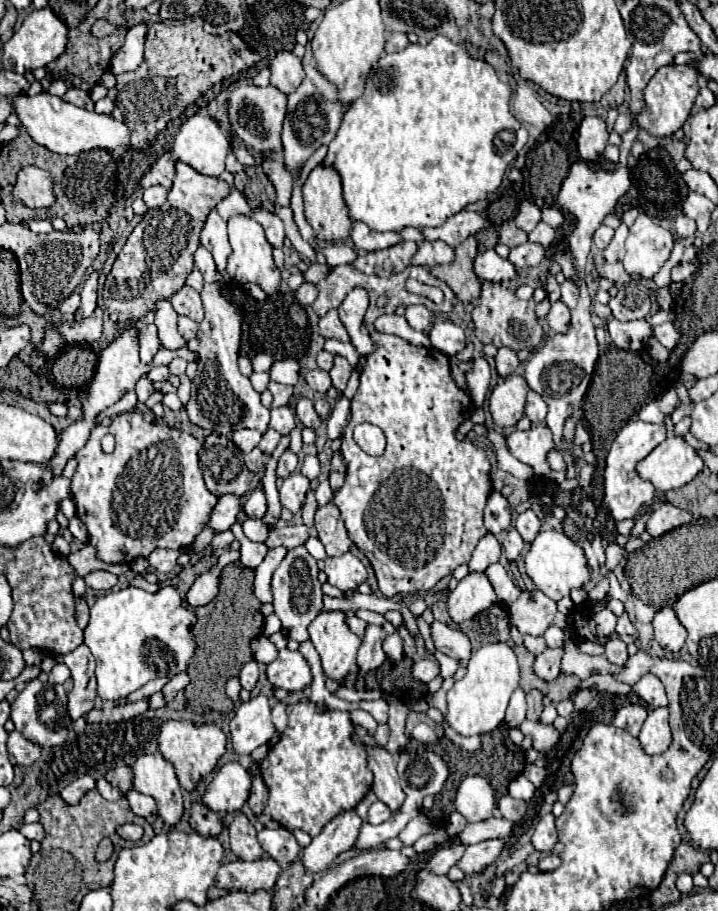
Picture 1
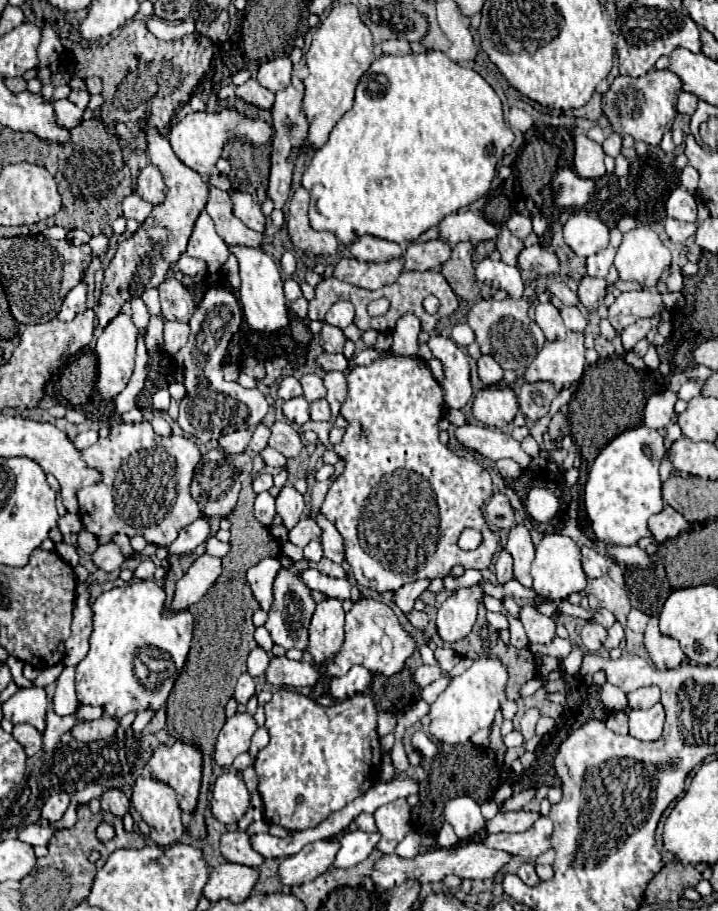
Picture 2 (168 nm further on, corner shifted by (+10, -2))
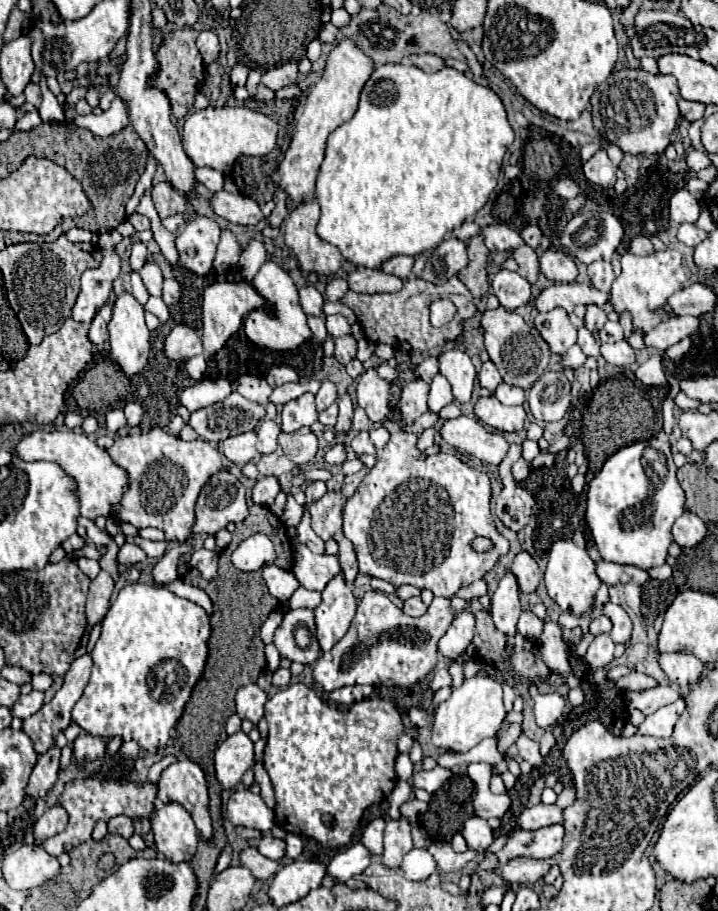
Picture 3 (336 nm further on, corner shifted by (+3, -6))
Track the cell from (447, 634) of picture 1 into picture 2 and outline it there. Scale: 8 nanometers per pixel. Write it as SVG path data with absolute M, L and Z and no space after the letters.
M409 611L409 615L407 615L407 619L409 619L409 623L417 629L417 631L423 631L425 627L427 627L427 615L425 615L425 611Z

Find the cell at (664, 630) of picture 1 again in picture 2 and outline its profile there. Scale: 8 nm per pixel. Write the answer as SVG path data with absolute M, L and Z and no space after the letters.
M651 617L645 631L645 647L651 655L651 661L657 669L675 669L683 663L685 653L681 651L679 643L667 635L661 635L657 617Z

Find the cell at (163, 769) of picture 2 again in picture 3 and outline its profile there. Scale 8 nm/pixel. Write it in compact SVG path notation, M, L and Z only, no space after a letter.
M182 759L166 767L160 775L158 799L168 803L180 803L194 819L204 839L210 839L210 811L208 811L208 787L200 765L190 759Z

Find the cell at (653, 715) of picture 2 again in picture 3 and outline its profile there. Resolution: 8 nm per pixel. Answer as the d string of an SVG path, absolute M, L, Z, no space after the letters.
M678 699L676 703L670 703L658 709L656 713L648 715L644 723L638 727L638 733L650 737L670 737L682 711L684 711L684 699Z

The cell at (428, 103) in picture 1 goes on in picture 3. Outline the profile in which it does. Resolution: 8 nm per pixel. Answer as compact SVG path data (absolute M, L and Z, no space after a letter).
M404 63L380 65L380 67L376 67L376 71L370 75L368 83L364 85L362 95L360 95L360 105L358 105L358 111L354 113L354 117L350 121L342 123L328 137L326 157L322 161L318 181L316 181L316 191L314 191L316 199L320 203L320 209L322 209L316 233L322 241L336 245L346 261L350 261L354 265L364 265L370 269L378 269L386 259L390 259L394 255L418 255L422 251L434 249L434 247L438 247L438 243L442 241L442 237L446 233L460 227L466 221L466 217L474 217L486 205L490 193L496 187L502 159L512 143L514 143L514 131L506 119L504 103L490 87L474 83L470 77L466 77L464 73L460 73L452 67L444 67L436 73L424 73L416 65L404 65Z

